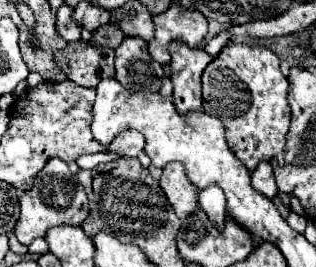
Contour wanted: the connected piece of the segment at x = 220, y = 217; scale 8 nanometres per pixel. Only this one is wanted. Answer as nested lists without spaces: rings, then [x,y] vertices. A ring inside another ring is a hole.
[[[218,186],[204,188],[204,190],[200,190],[198,202],[200,202],[200,208],[212,220],[212,224],[222,232],[224,224],[226,224],[226,196],[224,196],[224,192]]]

